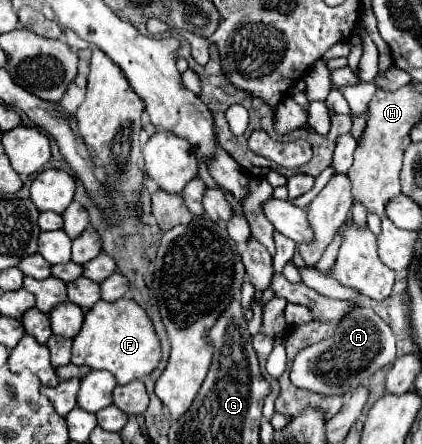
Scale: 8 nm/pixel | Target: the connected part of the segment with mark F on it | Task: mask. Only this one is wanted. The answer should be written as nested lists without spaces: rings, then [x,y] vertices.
[[[117,299],[113,303],[109,301],[97,301],[87,313],[85,313],[85,323],[81,333],[73,339],[73,357],[71,361],[75,365],[87,365],[91,369],[105,369],[111,371],[117,379],[119,385],[123,383],[131,383],[135,379],[145,379],[161,361],[161,345],[159,345],[159,337],[155,335],[151,317],[145,313],[145,309],[135,303],[133,299]]]

